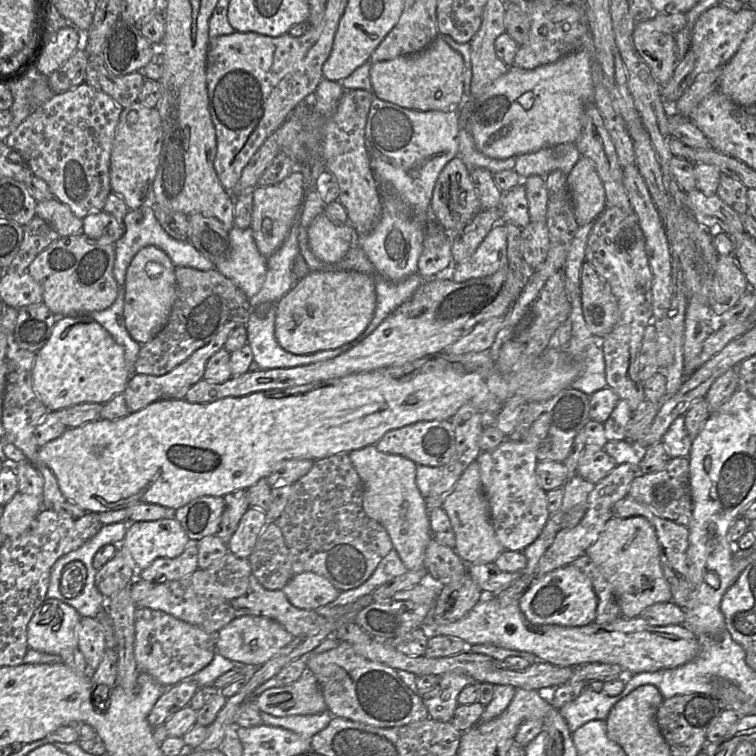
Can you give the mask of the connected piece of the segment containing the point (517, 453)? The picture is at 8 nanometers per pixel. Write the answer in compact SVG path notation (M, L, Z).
M542 413L530 426L528 436L524 441L505 439L495 449L481 452L476 459L479 464L481 484L489 503L490 518L495 535L505 550L523 552L538 538L551 515L547 509L547 494L540 487L535 472L538 463L537 448L547 436L549 426L550 415Z

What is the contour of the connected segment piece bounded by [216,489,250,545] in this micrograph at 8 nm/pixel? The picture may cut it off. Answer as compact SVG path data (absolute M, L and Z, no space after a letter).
M239 489L223 496L225 508L216 535L227 545L243 514L250 507L246 489Z

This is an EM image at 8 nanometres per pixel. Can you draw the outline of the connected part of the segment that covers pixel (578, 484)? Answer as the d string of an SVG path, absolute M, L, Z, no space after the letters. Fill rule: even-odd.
M578 474L570 476L563 488L560 511L564 514L564 527L574 527L582 520L587 509L587 500L595 484Z

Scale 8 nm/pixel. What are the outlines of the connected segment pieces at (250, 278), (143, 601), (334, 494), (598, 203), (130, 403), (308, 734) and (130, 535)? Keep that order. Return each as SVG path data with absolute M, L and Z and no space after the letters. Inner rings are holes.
M236 226L229 231L232 244L232 256L224 263L217 266L217 270L225 277L234 282L247 296L253 298L262 289L267 274L267 258L258 250L253 238L251 227L240 229Z
M227 552L207 569L174 581L152 583L137 577L132 580L131 597L136 607L166 612L195 625L209 634L217 632L237 617L253 615L270 618L282 625L294 637L315 634L327 619L314 610L293 606L281 590L264 588L252 573L248 558Z
M348 453L315 460L311 469L292 484L292 492L281 515L274 521L282 531L290 552L292 573L315 572L329 580L339 591L362 585L393 544L385 528L363 511L363 485Z
M582 156L567 176L566 183L577 224L583 226L594 222L606 208L604 185L594 163L589 158Z
M229 319L209 343L194 351L184 362L164 375L131 375L123 393L130 413L137 412L158 400L184 399L188 390L203 378L209 358L224 347L229 335L237 325L238 321Z
M328 710L311 715L273 716L260 712L261 723L291 730L302 737L311 739L313 735L324 729L334 717Z
M170 518L128 524L119 546L130 553L138 570L145 569L157 558L175 558L186 548L188 535L177 520Z

